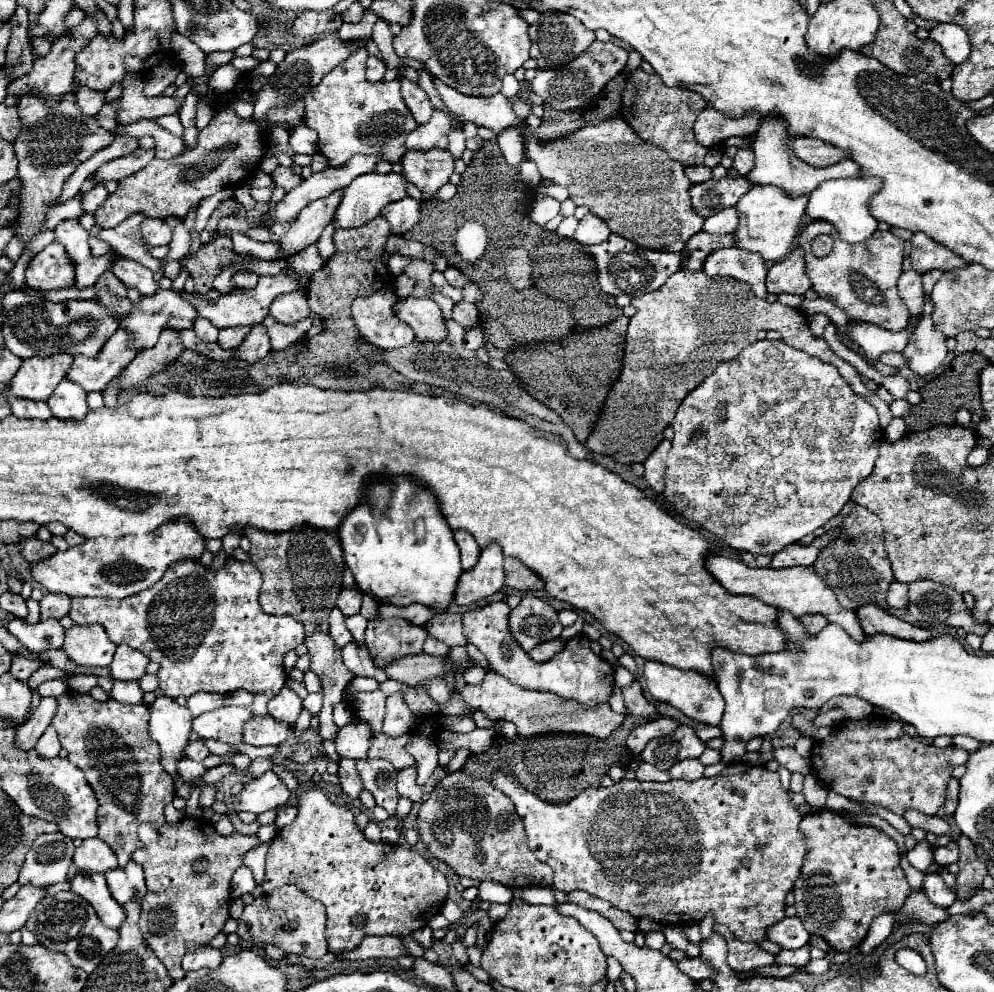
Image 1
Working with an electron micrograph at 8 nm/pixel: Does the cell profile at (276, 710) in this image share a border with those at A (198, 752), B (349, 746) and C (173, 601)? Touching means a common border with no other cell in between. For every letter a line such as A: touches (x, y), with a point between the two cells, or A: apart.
A: apart
B: apart
C: touches (278, 692)

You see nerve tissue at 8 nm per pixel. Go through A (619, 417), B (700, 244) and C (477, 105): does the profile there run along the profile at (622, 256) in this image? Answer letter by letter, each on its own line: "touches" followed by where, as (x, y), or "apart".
A: touches (658, 288)
B: touches (679, 261)
C: touches (642, 246)

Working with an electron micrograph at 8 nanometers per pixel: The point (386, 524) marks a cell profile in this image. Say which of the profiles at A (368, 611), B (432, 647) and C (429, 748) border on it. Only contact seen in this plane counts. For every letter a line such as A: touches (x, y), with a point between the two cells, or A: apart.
A: touches (371, 596)
B: apart
C: apart

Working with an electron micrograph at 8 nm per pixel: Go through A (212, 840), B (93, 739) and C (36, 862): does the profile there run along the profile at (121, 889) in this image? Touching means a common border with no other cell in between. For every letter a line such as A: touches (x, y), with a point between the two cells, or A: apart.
A: touches (144, 877)
B: touches (125, 863)
C: apart

